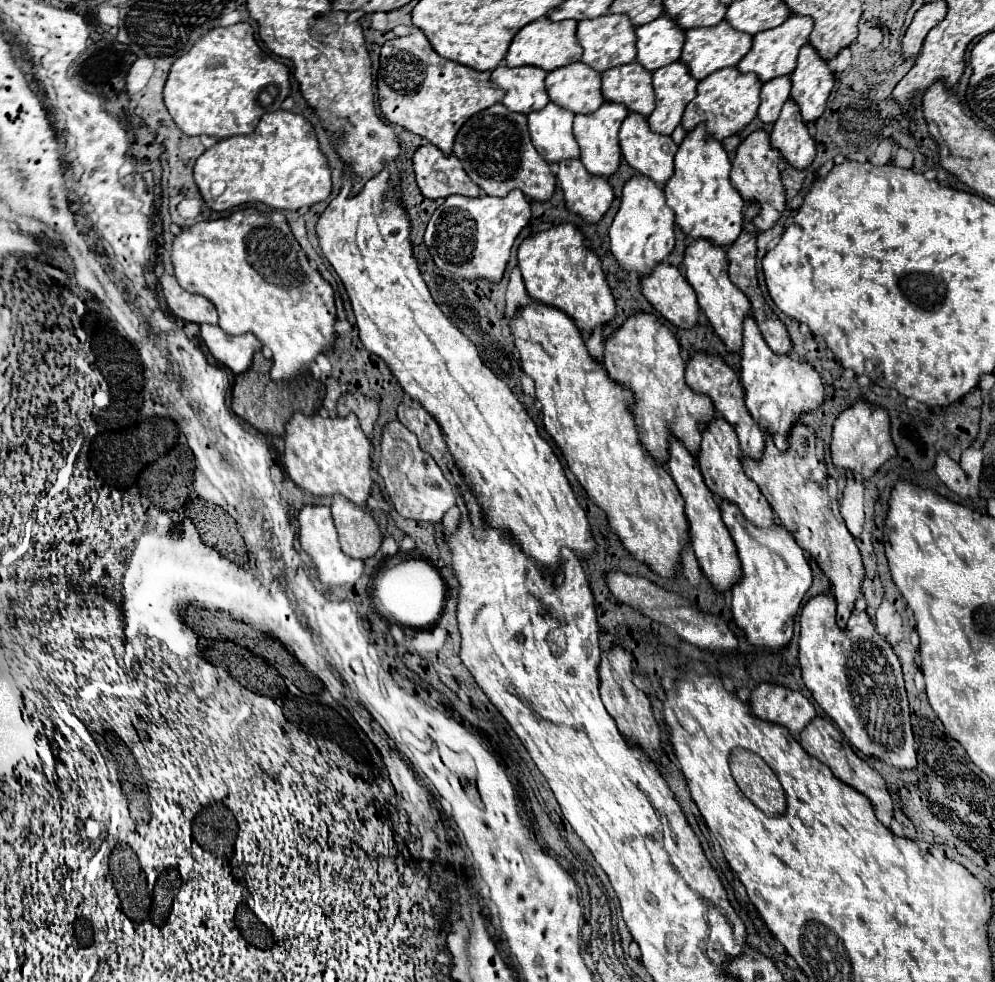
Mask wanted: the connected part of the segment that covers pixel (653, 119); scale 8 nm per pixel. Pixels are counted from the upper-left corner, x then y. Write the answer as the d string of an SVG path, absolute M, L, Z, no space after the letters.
M677 60L677 64L667 64L653 72L653 86L657 96L657 106L649 116L649 124L659 134L671 134L681 122L685 106L695 98L697 78L691 76L689 68Z

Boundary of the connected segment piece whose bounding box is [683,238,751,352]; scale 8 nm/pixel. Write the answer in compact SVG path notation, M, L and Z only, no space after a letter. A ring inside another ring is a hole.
M697 238L687 246L683 266L685 266L685 276L697 294L697 302L705 310L713 330L725 342L727 350L739 352L741 350L741 322L747 314L751 314L751 304L747 296L729 280L725 250L721 246L711 244L705 238Z

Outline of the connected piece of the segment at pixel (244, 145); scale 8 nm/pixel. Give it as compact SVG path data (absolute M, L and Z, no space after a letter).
M277 110L267 112L253 134L233 136L219 140L209 148L195 164L195 182L205 204L215 212L225 212L247 202L261 202L273 210L299 210L303 206L313 206L323 202L331 194L331 168L317 142L313 126L299 114Z

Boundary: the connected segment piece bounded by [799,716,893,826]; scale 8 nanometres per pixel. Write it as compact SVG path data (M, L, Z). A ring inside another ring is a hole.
M817 716L815 720L811 720L811 722L807 724L807 728L801 732L799 742L801 742L801 746L803 746L813 758L817 758L817 760L821 760L823 764L827 764L827 766L831 768L831 772L833 772L841 782L845 782L845 784L853 786L855 790L859 790L861 794L865 794L865 796L871 800L879 822L881 822L883 826L889 826L889 822L891 822L891 818L893 818L893 802L891 802L891 796L889 796L889 792L887 792L887 786L885 786L883 776L881 776L877 770L873 770L863 758L859 758L859 756L853 752L853 748L849 746L849 742L847 742L845 736L841 734L841 730L839 730L831 720L819 718L819 716Z

